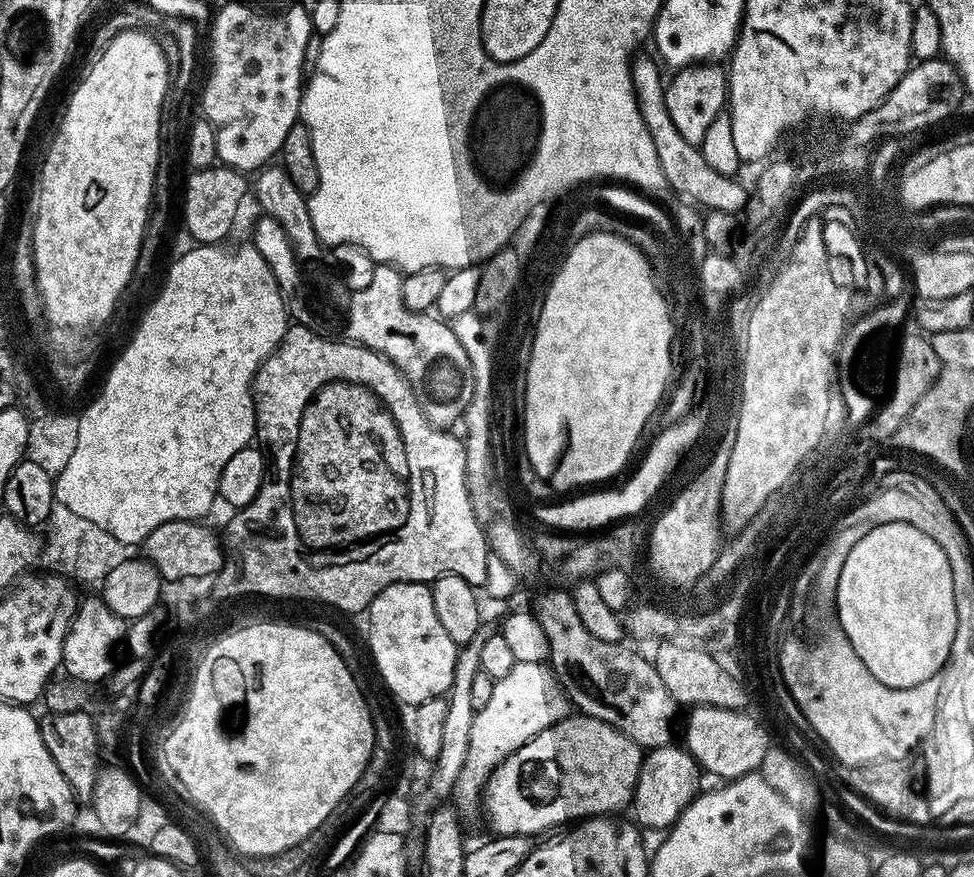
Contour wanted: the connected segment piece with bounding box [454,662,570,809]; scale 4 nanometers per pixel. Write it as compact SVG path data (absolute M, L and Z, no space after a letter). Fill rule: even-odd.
M516 662L514 670L510 670L510 674L506 674L506 678L496 681L494 694L490 694L490 702L486 702L486 706L482 706L482 710L475 712L473 725L470 726L469 750L466 751L465 764L462 766L454 791L455 799L460 799L459 807L461 809L472 808L479 800L481 803L493 770L510 754L514 754L514 750L526 746L526 742L530 742L530 738L542 734L542 730L546 730L551 724L558 723L569 715L569 712L570 700L547 663Z

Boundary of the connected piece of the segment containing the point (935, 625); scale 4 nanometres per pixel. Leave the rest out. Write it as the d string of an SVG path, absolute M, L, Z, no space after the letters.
M903 520L869 527L850 554L846 554L846 566L842 566L842 578L838 578L836 587L835 608L840 615L838 627L846 634L850 646L866 662L866 670L886 686L927 685L927 680L939 677L949 663L957 624L950 562L938 542Z

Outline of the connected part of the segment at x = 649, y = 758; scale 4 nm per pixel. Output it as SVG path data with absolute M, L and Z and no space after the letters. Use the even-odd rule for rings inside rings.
M671 743L661 748L651 749L641 759L638 782L632 795L630 812L633 812L631 815L635 823L644 830L647 828L671 829L676 819L687 810L690 802L695 800L701 791L700 776L702 777L702 769L687 748Z

